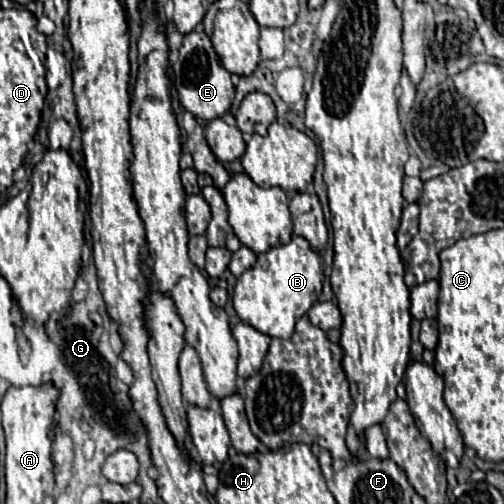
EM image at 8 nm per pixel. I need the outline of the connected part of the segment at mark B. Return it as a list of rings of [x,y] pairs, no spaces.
[[[292,235],[290,243],[260,253],[256,265],[252,265],[244,275],[238,277],[232,304],[244,323],[270,337],[288,339],[294,331],[296,321],[318,301],[322,293],[322,281],[324,273],[318,251],[314,251],[304,237]]]

